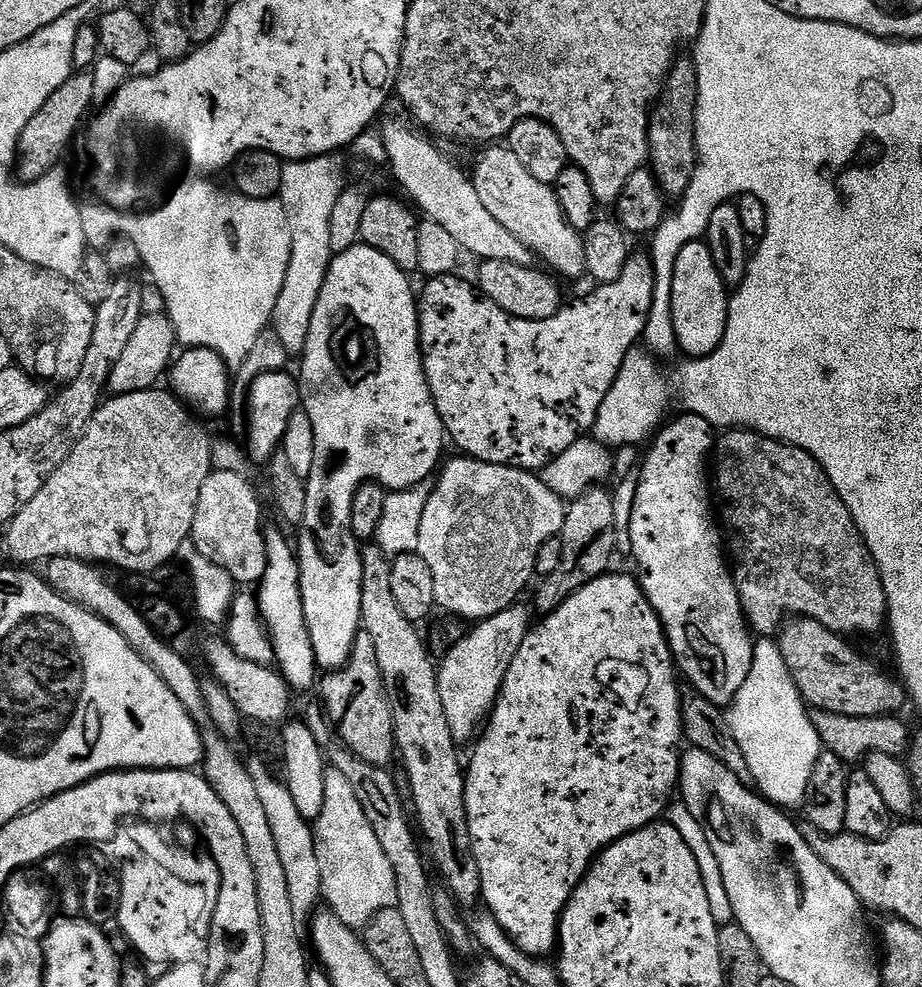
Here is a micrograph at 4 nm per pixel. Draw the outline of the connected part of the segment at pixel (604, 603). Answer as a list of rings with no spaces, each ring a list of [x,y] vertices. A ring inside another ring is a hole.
[[[617,570],[609,571],[578,589],[573,596],[566,598],[558,610],[547,613],[540,625],[533,627],[528,637],[518,646],[518,654],[510,662],[510,670],[506,670],[506,678],[500,687],[500,695],[475,741],[476,749],[472,752],[472,761],[467,761],[464,774],[464,793],[466,794],[466,818],[470,826],[470,842],[474,850],[474,858],[478,858],[478,874],[482,878],[480,895],[482,904],[493,918],[506,930],[506,934],[526,954],[537,958],[548,958],[553,955],[558,944],[560,930],[560,913],[568,905],[572,891],[578,887],[580,880],[588,872],[597,855],[604,851],[606,845],[625,835],[626,830],[645,828],[648,823],[657,819],[656,812],[664,808],[664,796],[677,791],[680,779],[680,757],[682,755],[682,714],[680,713],[680,697],[682,688],[676,685],[678,669],[672,658],[672,651],[664,633],[662,622],[650,606],[646,594],[640,588],[640,581],[635,575],[623,576]],[[600,811],[600,824],[608,828],[604,841],[596,837],[592,827],[596,824],[596,816],[592,812]]]

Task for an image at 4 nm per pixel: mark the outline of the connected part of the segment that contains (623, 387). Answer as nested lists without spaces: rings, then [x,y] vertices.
[[[637,346],[631,348],[622,362],[622,370],[618,370],[618,378],[614,378],[614,386],[610,386],[610,394],[606,394],[606,402],[602,402],[602,410],[598,410],[596,427],[594,429],[595,439],[609,449],[617,450],[613,457],[613,477],[624,480],[612,492],[612,501],[614,502],[614,542],[616,543],[617,553],[625,558],[632,555],[632,543],[630,542],[630,514],[634,514],[634,494],[638,490],[638,479],[632,478],[640,464],[640,453],[632,446],[627,444],[640,444],[644,439],[647,441],[665,423],[664,415],[668,412],[668,399],[672,392],[668,389],[668,380],[664,377],[662,369],[656,365],[656,360],[648,352],[643,352],[643,347]]]

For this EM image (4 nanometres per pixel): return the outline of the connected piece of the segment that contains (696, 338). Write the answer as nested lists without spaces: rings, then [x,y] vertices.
[[[692,241],[679,251],[674,262],[674,281],[671,283],[671,320],[674,322],[677,349],[686,353],[689,359],[709,356],[721,345],[728,321],[728,286],[722,282],[721,274],[714,264],[713,255],[707,243]]]

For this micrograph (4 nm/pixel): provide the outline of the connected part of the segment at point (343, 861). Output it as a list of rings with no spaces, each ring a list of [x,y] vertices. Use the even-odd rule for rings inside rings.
[[[330,766],[325,767],[324,770],[324,805],[322,814],[318,814],[318,818],[314,821],[312,833],[314,834],[314,850],[318,854],[318,870],[322,870],[320,894],[327,911],[333,912],[342,923],[353,930],[363,930],[368,927],[377,912],[395,905],[394,870],[390,870],[386,850],[382,850],[366,814],[362,814],[362,805],[354,794],[354,786],[350,786],[350,781],[339,770],[334,770]]]

